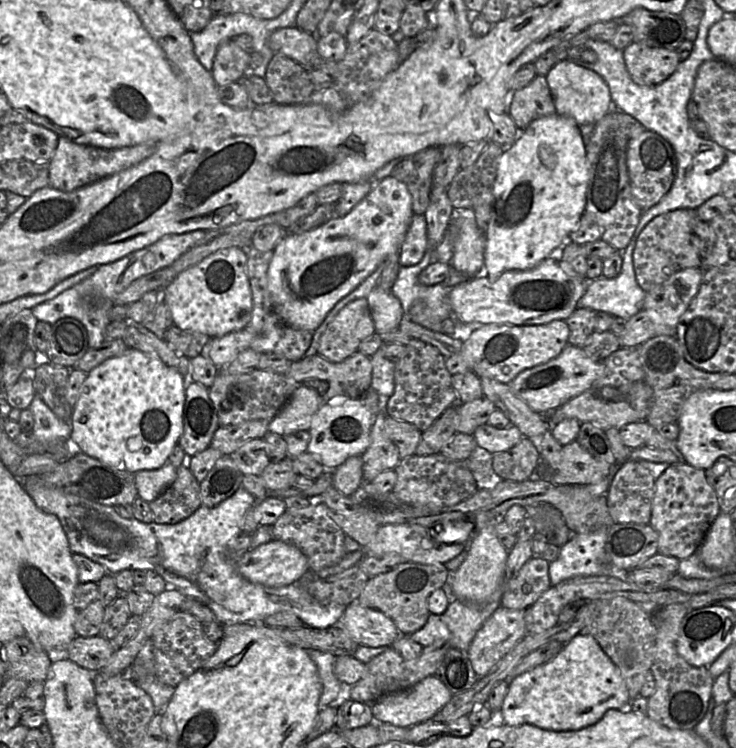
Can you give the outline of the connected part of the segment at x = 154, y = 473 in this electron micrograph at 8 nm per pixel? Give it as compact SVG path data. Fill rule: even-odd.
M165 463L158 469L141 470L134 474L138 497L149 503L172 485L177 476L177 468Z

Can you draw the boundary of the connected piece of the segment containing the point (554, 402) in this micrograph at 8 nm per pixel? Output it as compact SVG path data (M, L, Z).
M568 344L556 358L522 371L508 385L533 411L546 414L589 389L603 371L603 361L595 361L582 347Z

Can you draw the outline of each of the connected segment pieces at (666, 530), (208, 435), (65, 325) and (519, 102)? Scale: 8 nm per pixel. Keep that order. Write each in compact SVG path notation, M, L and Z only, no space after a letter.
M685 461L671 464L655 482L650 525L658 533L658 554L679 560L690 557L720 512L720 499L708 483L705 470Z
M192 382L185 388L183 433L178 445L192 457L206 450L220 427L217 412L209 398L208 388Z
M65 317L52 324L50 342L44 354L49 363L72 369L88 348L84 325L74 318Z
M537 75L529 85L509 97L509 115L520 131L533 120L553 114L556 114L556 108L544 76Z

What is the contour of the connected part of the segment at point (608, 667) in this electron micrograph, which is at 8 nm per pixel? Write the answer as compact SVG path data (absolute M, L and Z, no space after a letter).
M579 633L551 661L509 682L497 719L509 726L530 724L550 731L574 731L597 723L609 709L631 703L617 666L590 634Z

